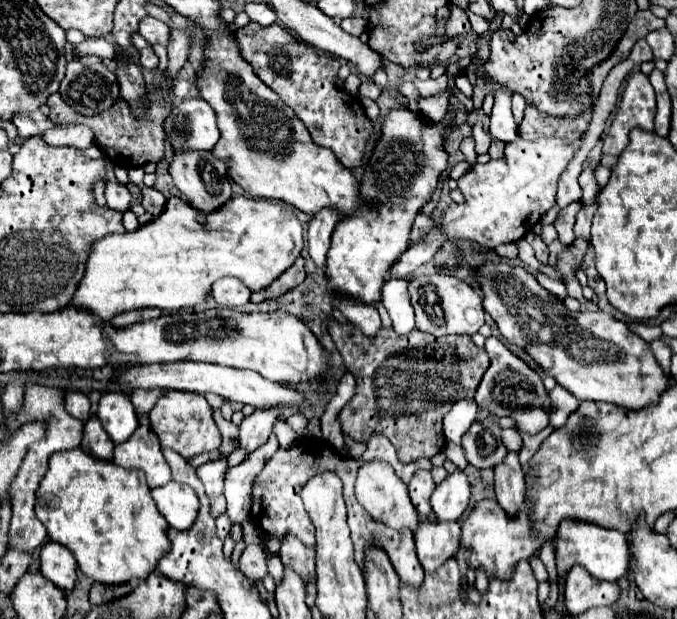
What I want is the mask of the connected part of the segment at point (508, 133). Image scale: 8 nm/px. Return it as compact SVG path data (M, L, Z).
M495 92L495 104L491 112L489 134L501 142L511 142L517 138L517 126L511 114L511 92Z

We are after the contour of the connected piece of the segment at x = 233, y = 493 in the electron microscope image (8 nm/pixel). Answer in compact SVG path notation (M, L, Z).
M271 434L269 440L257 450L253 450L243 464L229 468L225 478L225 498L227 498L227 514L233 524L243 524L249 518L253 502L251 484L263 470L265 462L277 452L277 448L279 448L277 436Z

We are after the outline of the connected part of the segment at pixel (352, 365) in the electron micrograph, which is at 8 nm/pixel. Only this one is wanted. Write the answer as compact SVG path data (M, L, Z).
M337 320L329 322L331 338L343 356L345 366L355 376L357 392L349 400L349 404L341 410L339 418L343 424L343 432L349 434L355 442L367 444L373 434L383 434L391 440L397 450L397 458L405 464L415 462L421 456L435 456L445 448L445 436L441 428L443 416L451 410L453 402L461 398L473 398L475 390L489 368L489 356L485 348L477 348L471 336L443 336L435 338L431 334L419 332L413 328L409 334L399 336L393 328L381 328L377 336L365 336L351 322L339 324Z

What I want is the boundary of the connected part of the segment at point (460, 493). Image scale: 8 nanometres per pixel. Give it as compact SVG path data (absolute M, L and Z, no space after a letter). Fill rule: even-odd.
M455 470L435 488L431 496L431 508L441 522L459 520L469 506L469 494L471 494L471 484L465 472Z

